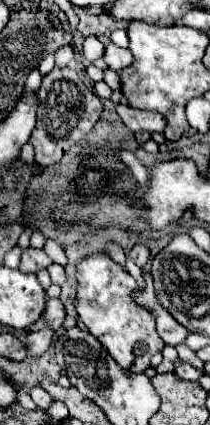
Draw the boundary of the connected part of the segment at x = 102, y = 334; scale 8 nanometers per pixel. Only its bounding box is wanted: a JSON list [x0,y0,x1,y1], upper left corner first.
[75,253,165,371]

